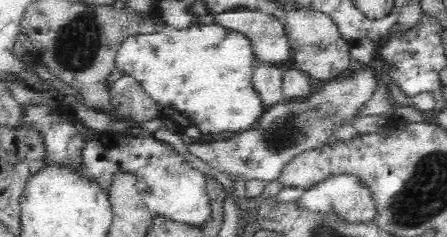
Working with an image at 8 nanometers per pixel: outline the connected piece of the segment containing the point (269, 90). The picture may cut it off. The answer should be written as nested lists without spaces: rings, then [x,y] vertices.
[[[256,64],[252,74],[252,84],[264,108],[284,100],[282,76],[283,66]]]

